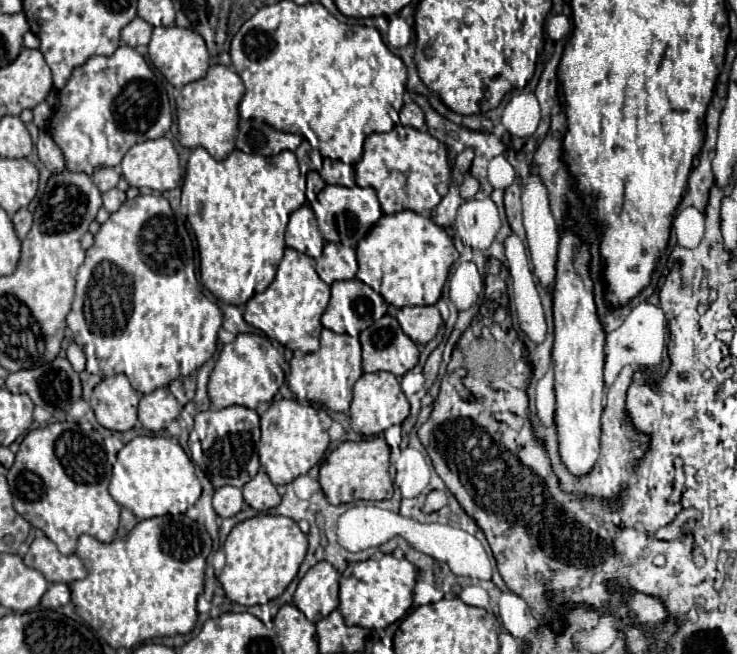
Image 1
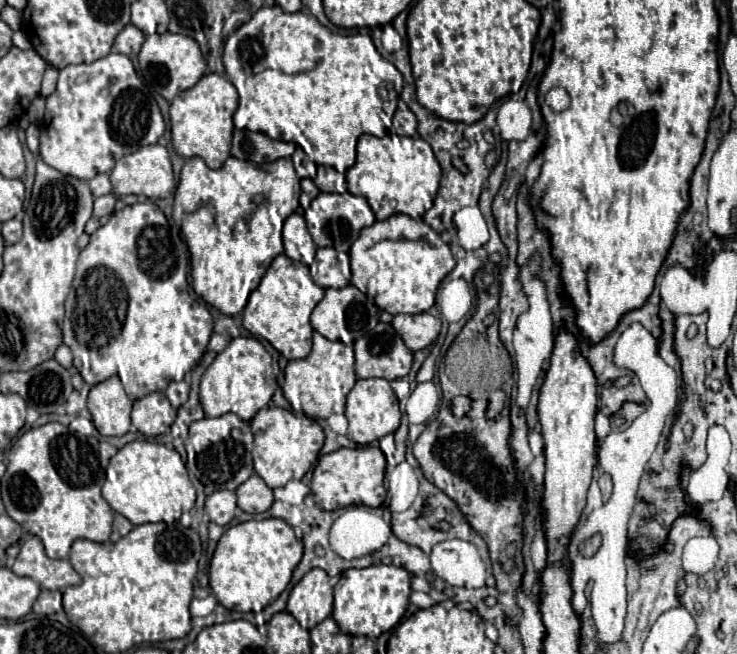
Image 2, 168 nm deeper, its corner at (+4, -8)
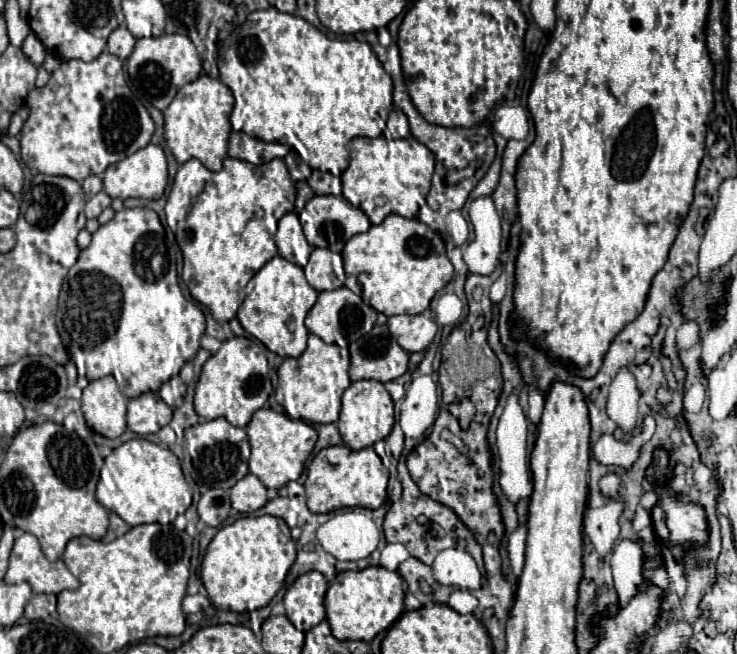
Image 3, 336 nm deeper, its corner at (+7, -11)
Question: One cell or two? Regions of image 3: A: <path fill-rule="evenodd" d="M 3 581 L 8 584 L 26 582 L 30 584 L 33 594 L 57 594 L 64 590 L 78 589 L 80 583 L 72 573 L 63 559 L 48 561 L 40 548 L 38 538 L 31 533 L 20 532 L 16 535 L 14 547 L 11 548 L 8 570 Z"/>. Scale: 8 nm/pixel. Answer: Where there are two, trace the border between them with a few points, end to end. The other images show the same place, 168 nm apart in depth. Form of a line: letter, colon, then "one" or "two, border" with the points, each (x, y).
A: one

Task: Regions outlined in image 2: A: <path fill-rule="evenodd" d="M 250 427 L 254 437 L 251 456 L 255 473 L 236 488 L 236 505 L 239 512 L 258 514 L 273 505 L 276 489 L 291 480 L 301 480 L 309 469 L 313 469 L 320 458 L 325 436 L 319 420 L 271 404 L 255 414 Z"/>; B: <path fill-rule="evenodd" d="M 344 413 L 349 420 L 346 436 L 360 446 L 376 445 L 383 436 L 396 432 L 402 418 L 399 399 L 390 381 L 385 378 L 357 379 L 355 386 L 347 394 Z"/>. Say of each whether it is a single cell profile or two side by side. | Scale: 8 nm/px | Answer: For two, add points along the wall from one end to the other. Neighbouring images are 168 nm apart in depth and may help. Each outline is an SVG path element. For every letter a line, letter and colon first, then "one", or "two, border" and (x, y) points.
A: two, border (255, 473), (265, 482), (274, 490)
B: one

